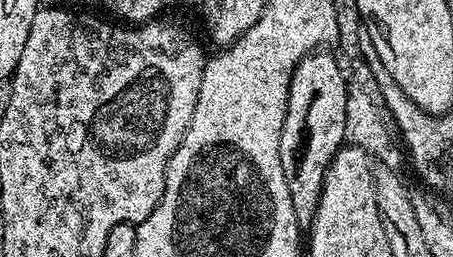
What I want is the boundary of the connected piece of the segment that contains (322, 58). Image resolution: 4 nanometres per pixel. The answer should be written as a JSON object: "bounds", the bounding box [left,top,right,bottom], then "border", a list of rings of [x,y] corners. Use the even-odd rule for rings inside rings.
{"bounds":[279,51,349,227],"border":[[[316,51],[296,67],[289,87],[285,123],[279,132],[281,171],[285,171],[285,187],[289,187],[289,199],[293,199],[293,215],[297,215],[300,227],[314,224],[325,175],[332,159],[345,144],[343,136],[349,81],[343,78],[340,58],[334,55],[331,51]]]}

